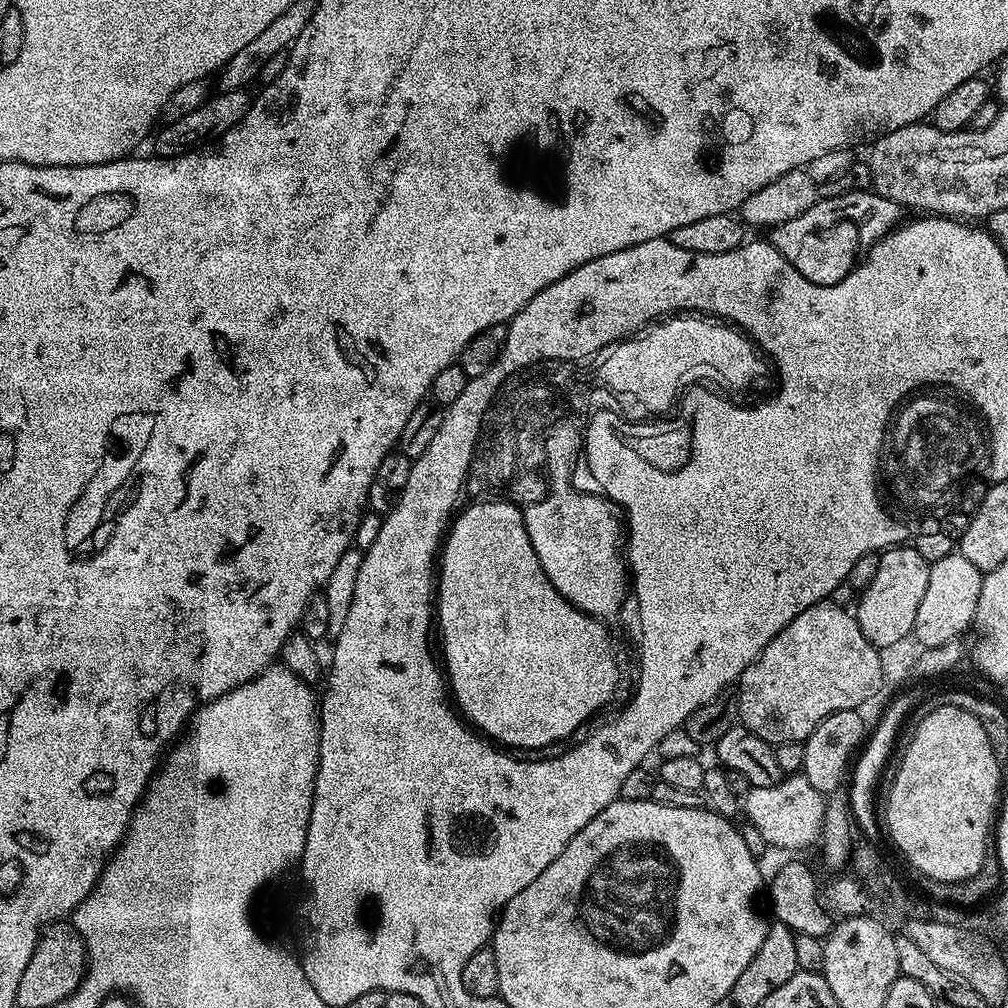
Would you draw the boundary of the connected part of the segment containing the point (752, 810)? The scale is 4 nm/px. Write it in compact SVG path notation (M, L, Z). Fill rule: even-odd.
M788 774L774 786L752 787L748 795L743 797L742 812L743 815L748 815L749 822L756 827L757 834L766 843L773 844L776 848L808 848L811 844L813 847L820 839L825 803L825 793L814 790L814 786L810 786L810 782L806 782L802 774Z

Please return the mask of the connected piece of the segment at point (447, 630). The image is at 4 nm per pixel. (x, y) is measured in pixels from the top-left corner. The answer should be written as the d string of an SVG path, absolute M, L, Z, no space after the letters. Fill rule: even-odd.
M484 498L479 502L481 504L470 505L464 513L461 511L451 521L450 531L443 541L442 555L438 560L438 628L440 624L440 636L444 639L443 667L446 669L446 680L454 697L455 707L463 713L467 723L483 733L489 741L507 746L509 749L548 748L551 744L566 739L571 732L578 731L603 704L611 702L612 695L616 692L616 683L622 680L618 657L614 651L614 641L610 635L609 625L605 621L595 620L590 614L575 608L565 596L558 594L550 578L546 578L546 570L542 570L538 554L534 554L530 534L524 525L524 514L516 509L516 505L503 498Z

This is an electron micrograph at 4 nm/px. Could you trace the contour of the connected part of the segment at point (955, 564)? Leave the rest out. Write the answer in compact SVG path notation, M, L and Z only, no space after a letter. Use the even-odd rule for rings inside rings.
M959 550L931 561L930 582L926 582L926 594L918 606L918 615L914 618L912 627L912 636L920 643L921 649L951 644L960 638L964 631L969 631L973 625L982 584L983 575L978 566L968 561Z

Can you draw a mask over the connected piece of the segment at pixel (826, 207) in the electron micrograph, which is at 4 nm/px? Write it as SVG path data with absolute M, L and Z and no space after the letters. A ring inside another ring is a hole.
M871 190L851 192L841 196L830 196L817 199L810 210L798 214L798 218L790 218L790 222L782 222L770 230L770 243L790 262L790 266L800 264L800 272L806 279L816 276L816 228L824 228L824 224L832 224L832 220L840 220L840 216L852 216L852 220L860 220L860 236L868 240L868 236L876 236L880 228L889 233L901 223L902 209L899 204L879 196Z

